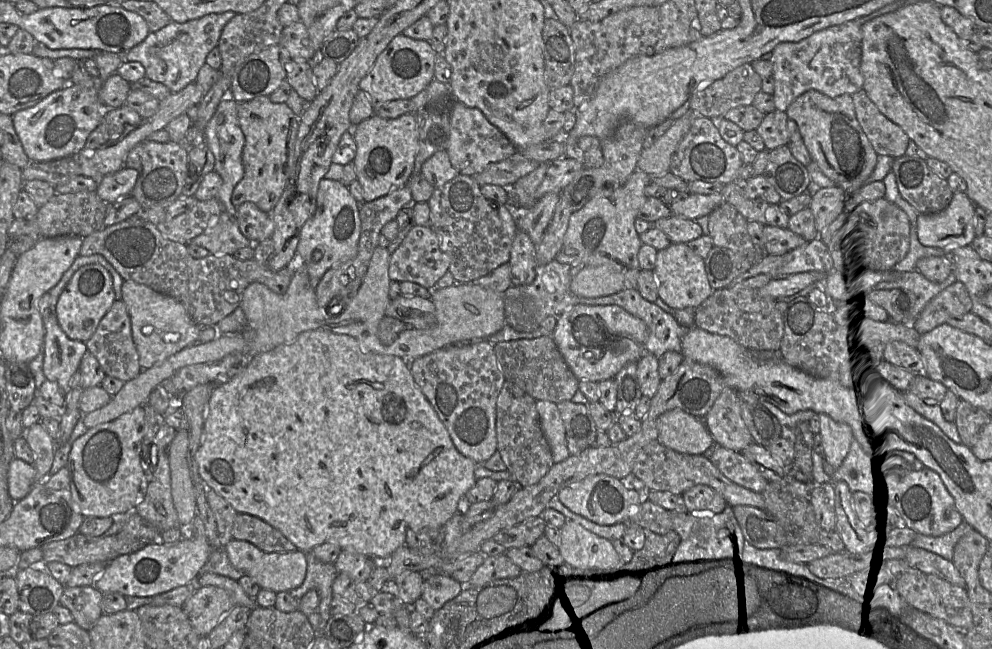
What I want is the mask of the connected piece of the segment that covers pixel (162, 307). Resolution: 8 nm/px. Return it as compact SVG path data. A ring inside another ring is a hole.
M124 281L121 292L121 301L125 303L130 316L132 338L139 355L139 365L142 370L150 369L184 348L198 344L197 341L202 327L193 321L181 302L133 281Z

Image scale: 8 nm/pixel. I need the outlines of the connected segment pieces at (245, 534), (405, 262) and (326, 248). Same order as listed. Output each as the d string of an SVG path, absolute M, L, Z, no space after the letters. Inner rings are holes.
M246 513L237 514L232 536L235 540L248 541L267 553L298 551L279 530L262 519Z
M415 224L399 247L391 253L389 277L398 282L411 281L428 289L436 288L439 279L449 270L450 258L442 251L438 234L432 227Z
M321 179L316 211L303 225L295 252L295 255L303 258L310 281L315 288L333 265L347 262L357 255L361 233L359 207L359 202L341 181ZM315 250L319 250L322 254L319 261L313 260L312 255Z

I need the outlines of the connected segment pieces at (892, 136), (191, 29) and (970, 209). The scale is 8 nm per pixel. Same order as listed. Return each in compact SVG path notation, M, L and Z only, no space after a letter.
M864 89L852 95L856 117L877 155L897 159L906 155L910 141L900 126L884 116Z
M228 11L208 14L184 23L171 21L160 30L150 32L144 41L127 51L124 61L141 63L147 78L162 83L172 93L177 93L195 82L208 53L217 47L223 28L235 15L235 12Z
M965 192L954 193L950 204L943 211L918 216L916 230L920 243L948 252L971 245L976 238L975 211L975 204Z

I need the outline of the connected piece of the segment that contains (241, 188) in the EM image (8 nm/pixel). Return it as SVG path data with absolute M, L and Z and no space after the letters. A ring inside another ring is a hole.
M260 96L250 101L237 103L237 113L238 113L239 125L245 137L245 144L244 144L243 151L242 151L242 163L244 167L244 176L242 180L235 186L232 196L231 196L231 201L236 209L245 202L252 202L260 210L270 213L275 208L276 204L278 203L286 187L287 180L288 180L288 176L287 176L288 167L290 166L290 172L291 172L291 166L295 164L295 141L296 141L297 133L298 133L298 127L299 127L298 118L299 117L293 113L292 109L288 107L286 103L273 103L270 100L269 96Z

